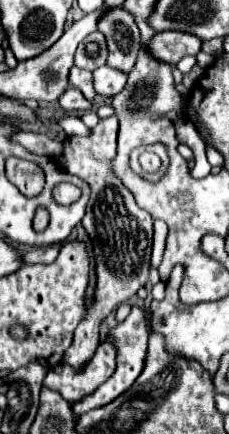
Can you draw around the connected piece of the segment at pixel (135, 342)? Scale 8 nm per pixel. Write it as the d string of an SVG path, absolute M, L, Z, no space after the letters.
M131 308L131 314L123 322L119 322L107 336L107 342L111 342L115 346L115 352L117 352L117 368L115 368L113 376L105 384L101 384L93 394L87 394L81 400L71 402L71 408L73 408L75 416L81 416L89 410L95 410L95 408L101 408L101 406L113 402L121 392L125 392L137 380L137 376L143 370L143 358L145 358L145 352L147 352L147 338L149 338L149 334L147 334L147 328L145 328L145 322L143 322L143 310L141 308Z

